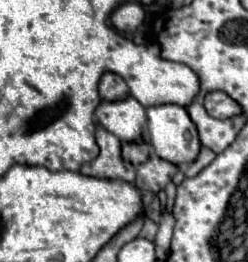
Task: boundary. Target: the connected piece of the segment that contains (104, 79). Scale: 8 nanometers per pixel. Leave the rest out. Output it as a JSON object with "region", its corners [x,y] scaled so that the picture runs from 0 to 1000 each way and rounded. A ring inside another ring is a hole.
{"region":[[[423,271],[407,286],[407,309],[399,309],[407,378],[464,385],[464,378],[496,378],[512,355],[520,355],[520,340],[512,340],[512,317],[496,309],[496,294],[480,294],[472,279],[448,279],[448,271]]]}

